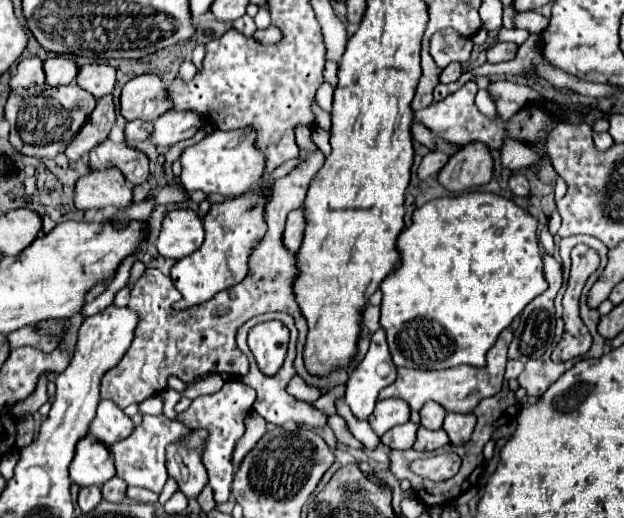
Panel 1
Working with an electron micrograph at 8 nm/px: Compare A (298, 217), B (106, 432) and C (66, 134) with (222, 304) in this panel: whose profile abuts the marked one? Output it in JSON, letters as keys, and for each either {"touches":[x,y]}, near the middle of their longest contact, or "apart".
{"A":{"touches":[284,230]},"B":{"touches":[113,403]},"C":"apart"}

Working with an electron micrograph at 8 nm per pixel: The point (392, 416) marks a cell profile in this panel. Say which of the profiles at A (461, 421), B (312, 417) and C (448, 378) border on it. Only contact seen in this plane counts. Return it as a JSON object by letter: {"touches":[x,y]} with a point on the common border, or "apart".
{"A":"apart","B":"apart","C":{"touches":[400,399]}}

